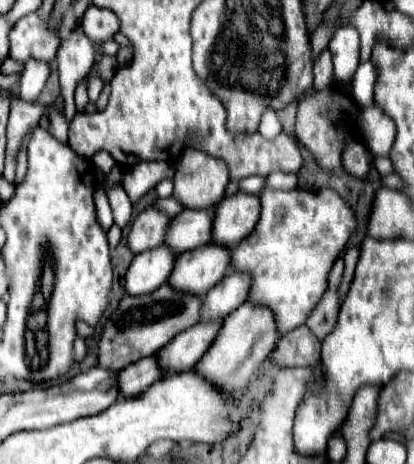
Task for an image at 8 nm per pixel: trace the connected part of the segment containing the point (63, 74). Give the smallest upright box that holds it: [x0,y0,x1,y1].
[57,25,95,123]

